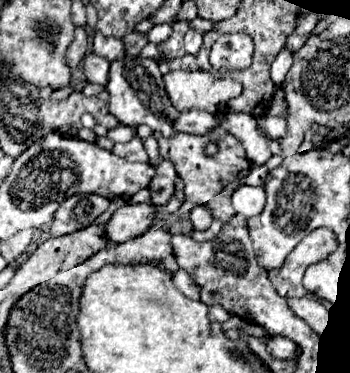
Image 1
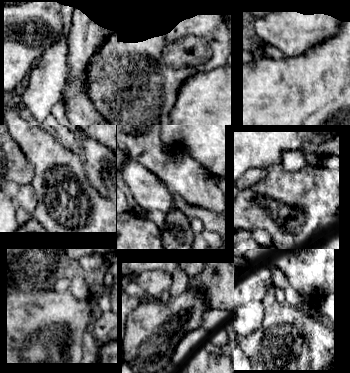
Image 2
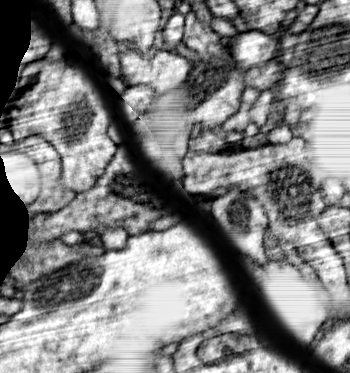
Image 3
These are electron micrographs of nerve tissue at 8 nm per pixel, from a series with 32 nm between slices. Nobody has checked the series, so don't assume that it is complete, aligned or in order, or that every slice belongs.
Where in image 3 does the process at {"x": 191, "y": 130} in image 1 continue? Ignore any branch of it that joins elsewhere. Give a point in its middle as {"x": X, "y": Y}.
{"x": 139, "y": 98}

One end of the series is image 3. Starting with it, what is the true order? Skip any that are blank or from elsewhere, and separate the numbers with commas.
3, 2, 1

